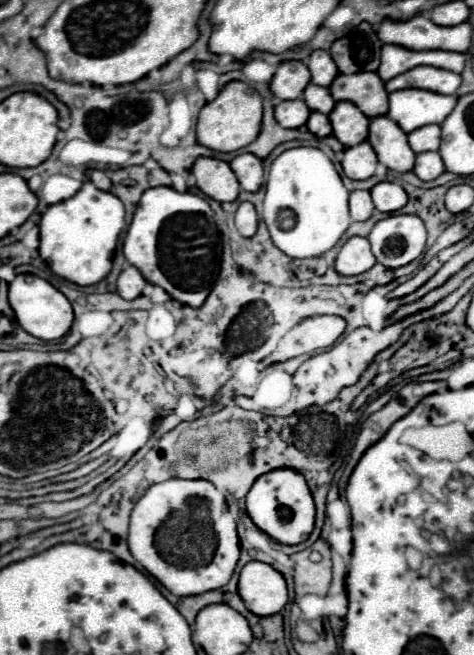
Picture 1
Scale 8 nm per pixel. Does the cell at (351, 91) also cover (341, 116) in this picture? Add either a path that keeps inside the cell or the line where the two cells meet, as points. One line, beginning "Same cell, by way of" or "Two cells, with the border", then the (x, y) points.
Two cells, with the border (336, 102), (347, 101), (353, 103), (370, 119)

